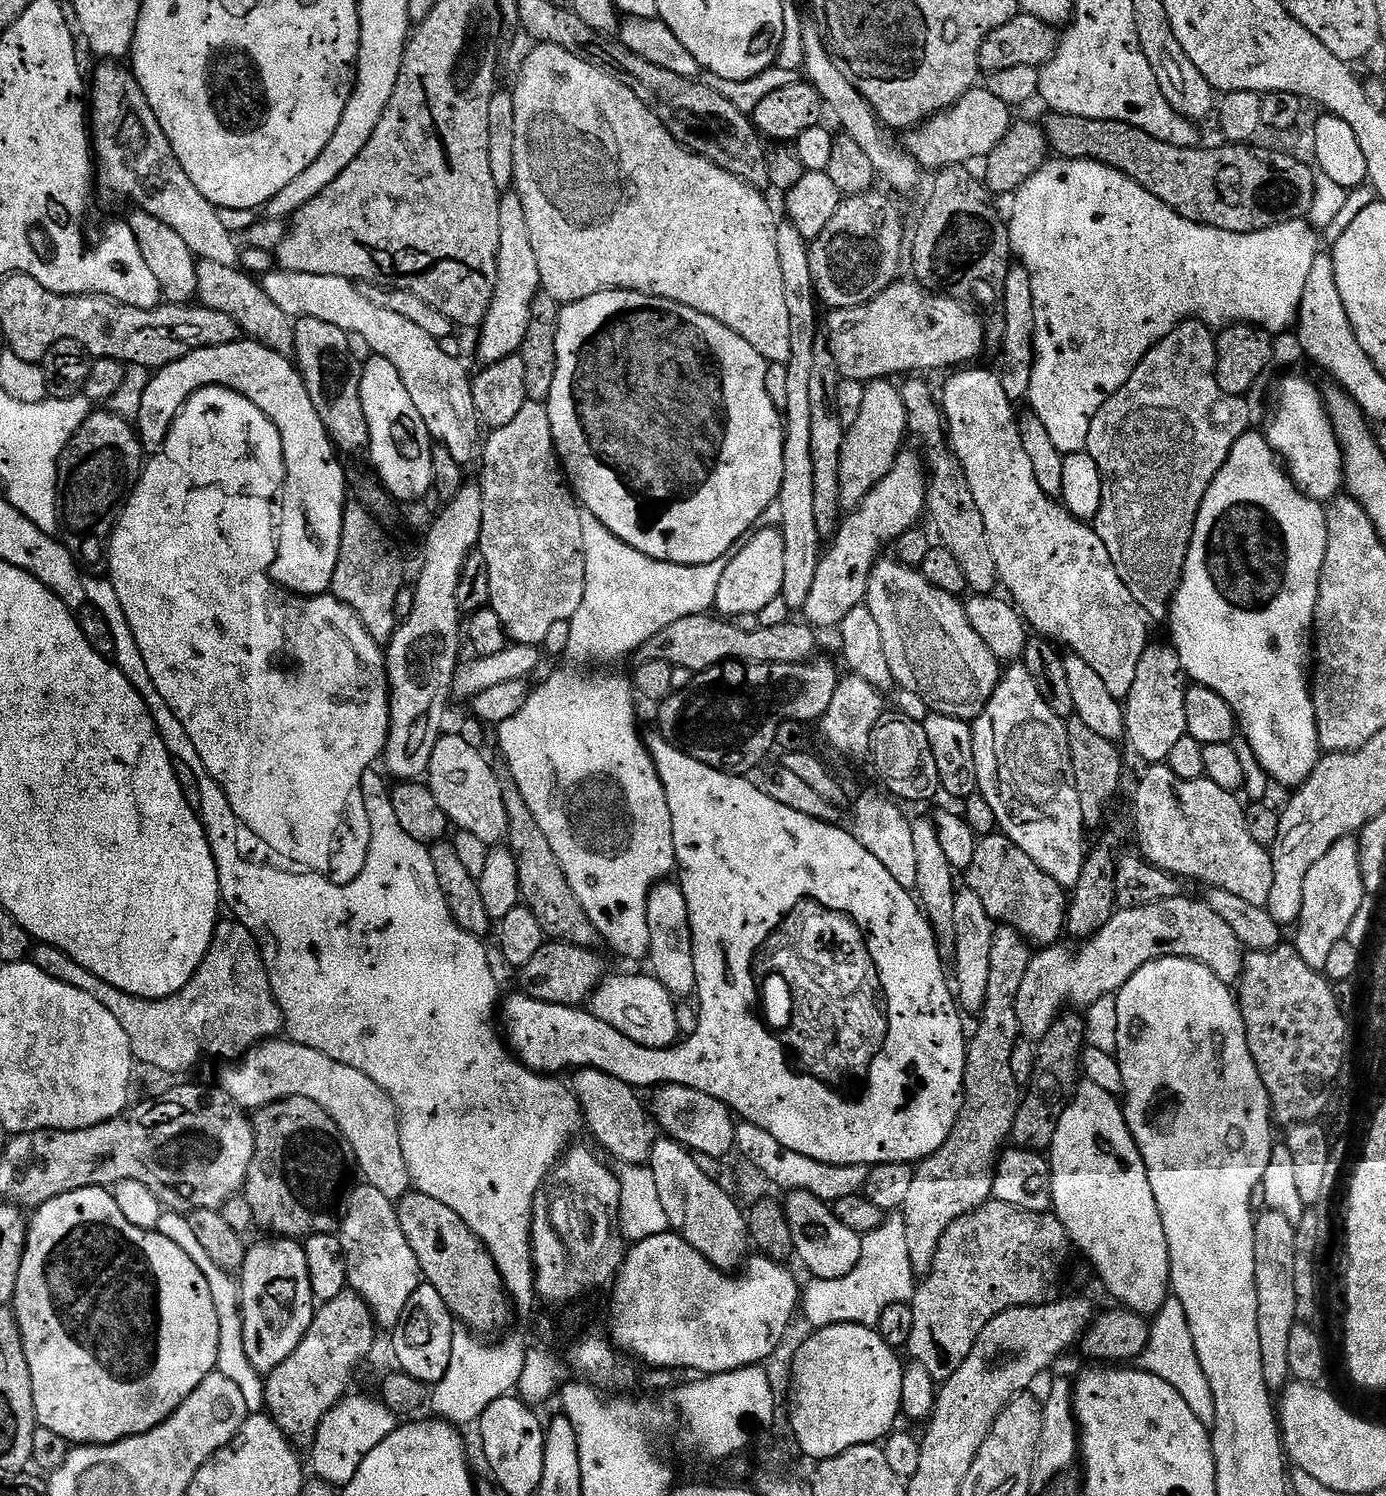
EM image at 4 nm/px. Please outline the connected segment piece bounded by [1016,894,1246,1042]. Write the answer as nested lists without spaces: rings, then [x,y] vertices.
[[[1181,894],[1174,898],[1166,898],[1154,902],[1150,906],[1138,906],[1137,908],[1121,908],[1098,930],[1098,934],[1089,936],[1079,945],[1075,952],[1072,948],[1060,948],[1061,946],[1048,946],[1037,951],[1033,955],[1030,966],[1026,970],[1026,978],[1022,978],[1022,986],[1018,986],[1018,998],[1016,1009],[1018,1010],[1018,1026],[1020,1035],[1025,1041],[1039,1042],[1044,1037],[1046,1030],[1054,1026],[1054,1022],[1069,1007],[1068,999],[1072,996],[1072,987],[1076,984],[1076,976],[1092,976],[1092,1000],[1103,996],[1110,996],[1119,992],[1142,966],[1161,958],[1186,958],[1206,966],[1224,984],[1235,985],[1239,981],[1244,969],[1244,957],[1246,949],[1241,944],[1238,934],[1230,930],[1224,918],[1218,918],[1214,910],[1210,910],[1203,899],[1187,900],[1187,895]]]

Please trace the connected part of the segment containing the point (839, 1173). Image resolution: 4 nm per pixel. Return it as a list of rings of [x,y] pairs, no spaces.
[[[743,1122],[736,1125],[735,1151],[741,1152],[770,1183],[788,1188],[789,1193],[809,1192],[825,1202],[835,1202],[843,1196],[853,1195],[863,1189],[868,1177],[867,1164],[823,1164],[814,1158],[806,1158],[806,1154],[794,1154],[794,1150],[786,1150],[786,1146],[782,1146],[778,1138],[766,1134],[766,1130]]]

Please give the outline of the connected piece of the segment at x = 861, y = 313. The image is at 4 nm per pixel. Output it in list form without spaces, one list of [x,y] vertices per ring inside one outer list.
[[[897,282],[862,306],[838,308],[827,313],[826,343],[832,354],[832,363],[843,379],[871,382],[895,377],[895,372],[928,374],[924,372],[932,372],[935,368],[956,370],[971,365],[971,360],[983,350],[984,324],[971,312],[973,309],[967,303],[953,300],[951,296],[939,292],[927,291],[919,283],[911,283]]]

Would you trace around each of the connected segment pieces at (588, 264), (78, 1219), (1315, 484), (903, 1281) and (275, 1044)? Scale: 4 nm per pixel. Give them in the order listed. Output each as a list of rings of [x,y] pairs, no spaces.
[[[537,43],[535,47],[536,49],[525,58],[524,65],[520,68],[520,77],[516,80],[516,88],[511,89],[514,98],[514,191],[522,198],[522,206],[526,210],[526,223],[530,226],[530,246],[534,246],[534,255],[538,257],[538,274],[540,275],[540,286],[543,292],[550,294],[550,298],[554,298],[562,306],[573,304],[582,298],[590,298],[590,294],[615,292],[617,290],[641,292],[647,296],[666,298],[670,302],[690,306],[690,310],[698,310],[702,314],[722,322],[722,326],[726,326],[730,330],[734,330],[734,334],[746,338],[746,342],[750,342],[750,346],[754,346],[754,350],[758,350],[758,354],[762,354],[762,358],[768,361],[769,364],[787,364],[792,356],[790,354],[790,313],[786,311],[786,294],[782,290],[782,270],[778,266],[778,234],[776,233],[778,217],[772,213],[772,208],[768,205],[767,198],[764,197],[765,193],[761,189],[753,188],[744,180],[739,180],[734,174],[714,166],[714,162],[696,155],[695,152],[689,152],[683,144],[679,144],[672,137],[670,130],[666,130],[666,126],[662,126],[662,122],[658,122],[658,118],[645,104],[638,102],[634,90],[630,90],[626,86],[622,86],[622,82],[610,78],[610,74],[590,66],[590,62],[582,62],[582,58],[574,58],[574,54],[570,54],[570,50],[562,50],[562,46]]]
[[[107,1187],[83,1188],[70,1194],[62,1194],[50,1202],[41,1204],[35,1209],[28,1225],[28,1241],[24,1247],[22,1266],[18,1270],[16,1292],[12,1295],[11,1309],[16,1313],[16,1321],[22,1334],[22,1342],[26,1350],[26,1362],[30,1366],[30,1378],[34,1390],[34,1410],[39,1427],[54,1430],[54,1434],[62,1434],[73,1445],[113,1444],[138,1434],[146,1434],[154,1430],[162,1422],[169,1420],[202,1386],[204,1379],[216,1371],[218,1362],[218,1310],[214,1310],[214,1294],[210,1294],[210,1282],[206,1282],[206,1274],[198,1270],[198,1266],[182,1250],[182,1246],[174,1246],[170,1238],[162,1233],[139,1228],[129,1222],[118,1210],[118,1202],[114,1202],[111,1191]]]
[[[1292,376],[1280,392],[1276,413],[1266,424],[1268,443],[1276,451],[1283,467],[1300,491],[1312,500],[1331,502],[1341,495],[1344,483],[1344,453],[1324,407],[1321,389],[1316,389],[1304,376]]]
[[[892,1214],[885,1219],[878,1230],[869,1232],[863,1237],[862,1258],[858,1258],[858,1266],[850,1270],[837,1280],[809,1279],[809,1284],[805,1283],[802,1288],[802,1316],[809,1320],[813,1329],[819,1330],[826,1326],[835,1324],[866,1324],[869,1326],[879,1325],[882,1318],[882,1310],[886,1306],[895,1304],[906,1304],[911,1301],[918,1287],[918,1277],[910,1262],[910,1250],[906,1250],[906,1226],[903,1215]]]
[[[273,1038],[256,1045],[250,1052],[244,1053],[239,1062],[232,1062],[220,1076],[219,1087],[229,1100],[234,1101],[239,1108],[255,1110],[265,1108],[267,1104],[273,1104],[286,1098],[310,1098],[310,1102],[318,1102],[330,1118],[342,1130],[342,1134],[348,1140],[354,1160],[360,1163],[360,1172],[363,1179],[374,1190],[382,1190],[386,1198],[393,1202],[399,1202],[412,1188],[410,1170],[406,1170],[406,1157],[402,1155],[402,1138],[400,1137],[400,1113],[397,1112],[394,1102],[381,1088],[375,1084],[362,1070],[354,1070],[354,1066],[342,1066],[342,1062],[334,1062],[334,1058],[326,1058],[318,1050],[310,1050],[310,1046],[296,1044],[287,1038]]]

